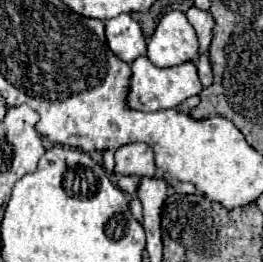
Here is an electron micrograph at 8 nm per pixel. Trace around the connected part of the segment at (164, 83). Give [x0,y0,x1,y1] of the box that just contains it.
[128,56,204,112]

